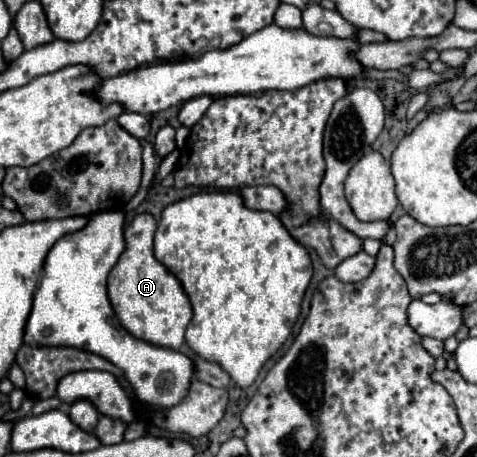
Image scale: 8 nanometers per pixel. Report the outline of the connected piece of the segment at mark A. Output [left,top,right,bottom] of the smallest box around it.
[108,214,192,350]

